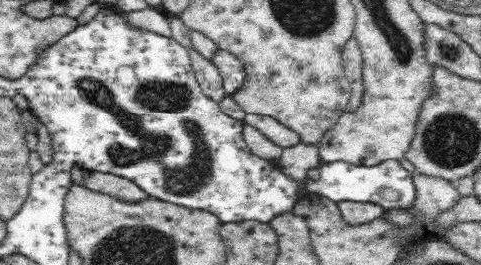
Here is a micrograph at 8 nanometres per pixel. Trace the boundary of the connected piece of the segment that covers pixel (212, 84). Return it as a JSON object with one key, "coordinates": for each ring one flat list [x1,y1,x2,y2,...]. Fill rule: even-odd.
{"coordinates":[[167,16,167,20,169,20,169,24,171,24,171,30,173,30,173,36,171,38,175,38,179,44,183,44,187,50,189,50,189,54,191,54,191,62,193,62,193,70,195,70,195,76,197,76,197,80,199,80,199,86,201,86,201,90,209,96,209,98,213,98,215,102,221,102,225,96,229,96,227,92,225,92,225,82,223,82,223,76,221,76,221,72,219,72,219,68,213,64,213,60,207,60,207,58,203,58,193,46,191,46,191,36,189,36,189,28,179,20,179,16]]}

